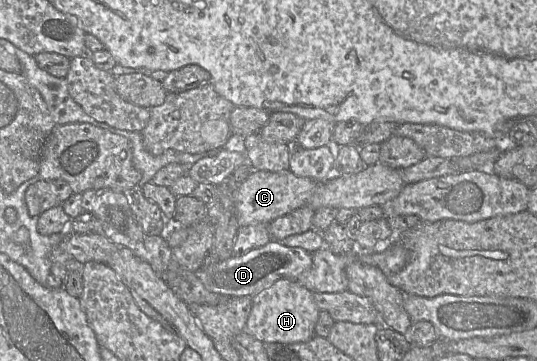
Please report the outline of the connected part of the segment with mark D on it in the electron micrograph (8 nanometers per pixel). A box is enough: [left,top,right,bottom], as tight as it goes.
[195,240,312,296]

